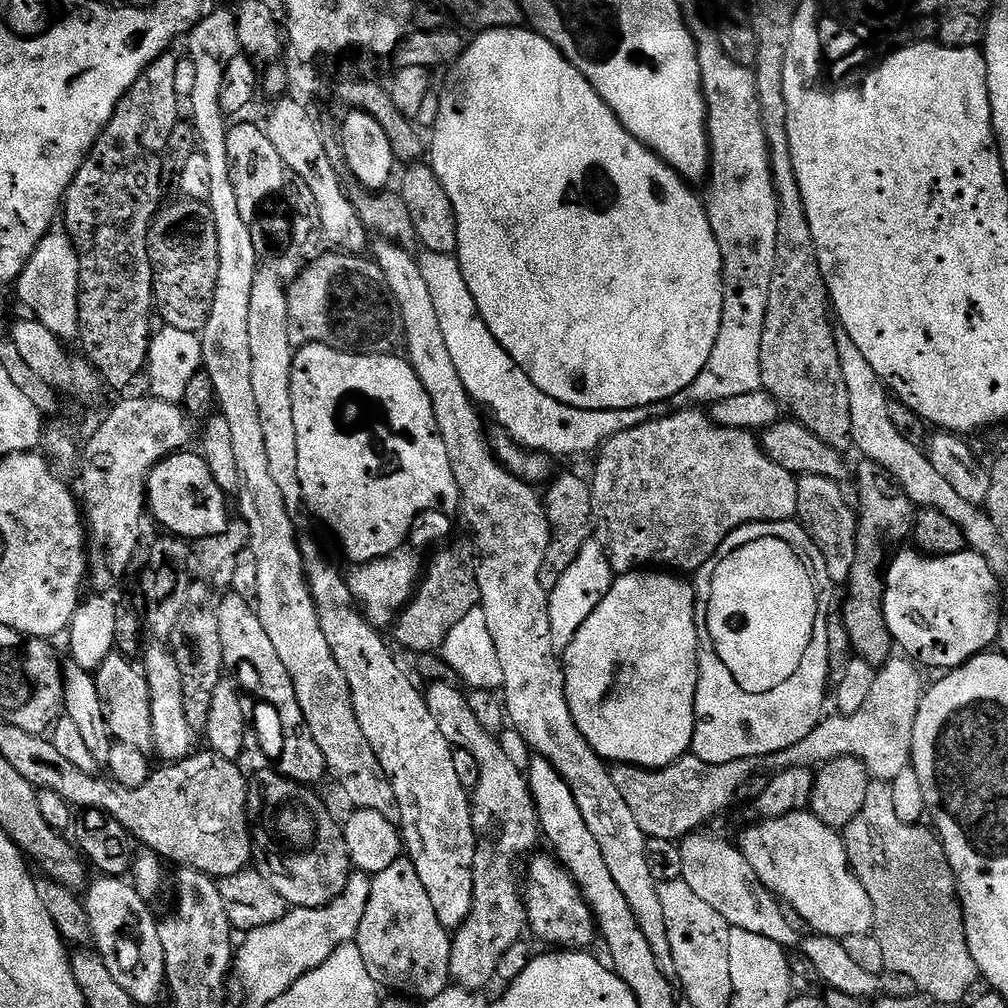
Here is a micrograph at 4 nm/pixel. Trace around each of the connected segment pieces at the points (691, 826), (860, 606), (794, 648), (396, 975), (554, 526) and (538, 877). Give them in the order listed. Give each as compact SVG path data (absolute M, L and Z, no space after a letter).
M685 754L665 768L638 768L635 764L617 764L611 769L614 786L622 794L634 822L645 837L679 842L695 833L711 816L727 810L736 800L736 791L746 778L761 771L761 761L735 760L725 764L707 764L697 756Z
M861 459L860 465L854 468L854 480L856 476L856 500L858 505L858 523L856 526L856 553L854 554L854 566L850 570L850 576L846 585L848 593L844 596L844 629L852 643L853 653L859 659L870 662L873 666L883 666L888 663L894 652L894 641L890 630L886 626L884 617L884 571L886 568L886 556L884 560L884 543L887 540L896 540L899 536L907 537L912 527L914 505L911 498L900 489L900 485L891 479L882 466L873 460Z
M764 534L759 536L757 540L752 540L734 549L730 554L726 555L725 553L720 556L718 568L714 571L713 580L709 587L709 602L707 606L707 628L712 639L713 650L717 652L721 662L730 670L734 682L738 682L738 686L742 690L753 692L754 694L769 692L774 690L774 686L786 682L786 678L790 678L790 674L794 674L794 670L798 670L798 662L802 662L802 654L806 654L806 646L810 646L812 637L818 630L818 625L816 625L816 588L807 566L796 554L795 547L792 544L782 542L781 539L775 539L773 536Z
M407 858L395 860L390 866L386 866L386 870L372 876L370 902L366 902L366 914L362 914L354 943L362 954L362 962L366 962L366 970L370 970L370 978L374 978L381 989L389 988L392 991L389 993L403 994L417 1001L435 1001L450 987L448 971L452 936L449 929L438 922L438 914L434 914L434 905L430 903L430 894L426 894L426 886L422 886L418 870L414 870L411 860Z
M564 472L551 481L548 493L543 493L544 513L548 515L548 526L551 530L551 541L548 543L546 558L538 570L538 582L544 592L550 593L556 588L566 570L574 564L579 551L590 539L592 527L592 490L587 479L575 476L572 472Z
M551 855L535 856L531 857L533 860L528 864L528 881L522 884L527 931L548 944L544 946L555 946L560 950L591 949L592 939L597 939L598 929L580 888L559 860Z

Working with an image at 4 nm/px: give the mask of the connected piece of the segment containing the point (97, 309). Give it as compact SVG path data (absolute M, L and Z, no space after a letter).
M169 50L160 56L148 67L146 71L130 86L130 90L120 99L110 122L100 131L100 136L96 139L96 144L88 151L88 156L82 162L78 174L70 182L67 192L62 201L63 227L71 238L72 244L76 247L76 253L80 259L80 293L78 294L78 310L80 311L80 334L78 344L81 344L83 355L89 364L96 369L99 379L104 380L112 388L124 388L127 384L132 384L136 380L136 375L145 371L148 362L148 346L154 335L151 316L154 316L154 297L152 294L152 253L148 250L148 232L152 229L152 220L162 207L162 195L160 193L159 179L162 178L162 162L164 151L170 139L171 131L177 121L181 119L180 105L182 99L178 91L174 88L174 78L177 77L179 59L175 51Z

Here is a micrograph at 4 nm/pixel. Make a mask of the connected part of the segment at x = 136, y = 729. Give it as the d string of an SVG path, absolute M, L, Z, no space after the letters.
M113 654L106 658L106 662L100 668L96 669L94 675L113 741L134 746L134 750L148 754L153 751L152 743L154 742L150 686L148 677L137 665L135 668L132 664L135 663L129 657Z

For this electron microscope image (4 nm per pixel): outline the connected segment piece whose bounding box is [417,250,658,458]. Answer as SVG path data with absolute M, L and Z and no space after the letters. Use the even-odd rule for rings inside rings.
M427 250L421 251L417 264L422 270L437 311L441 331L449 347L450 358L458 376L468 387L468 395L481 409L489 408L499 427L513 436L523 448L534 452L546 452L553 458L559 456L580 456L583 452L595 453L605 440L622 430L632 430L648 420L656 419L655 407L627 408L626 410L582 410L566 406L538 390L534 382L522 372L514 361L505 359L498 353L497 345L492 339L490 330L470 294L469 286L462 277L460 263L455 255L438 254ZM484 407L484 408L483 408Z

